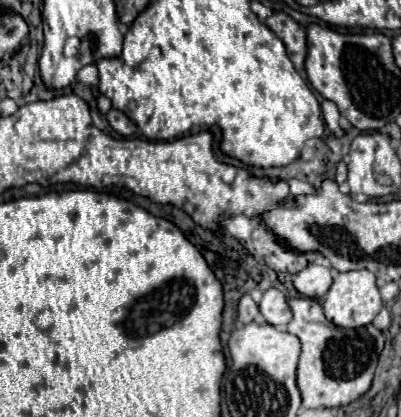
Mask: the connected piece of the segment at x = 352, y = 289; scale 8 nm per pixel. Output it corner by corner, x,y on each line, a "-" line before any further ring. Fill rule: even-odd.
348,271
348,273
340,273
328,291
328,295
324,297
324,315
328,321
332,321
338,327
346,327
346,329
356,329
356,327
364,327
368,323
372,323
372,319
380,313
382,309
382,297
378,293
376,287
376,277
370,271

